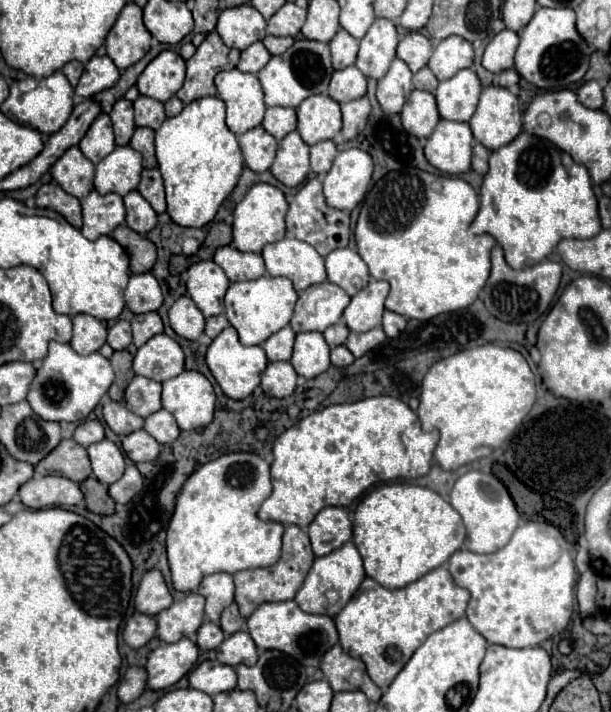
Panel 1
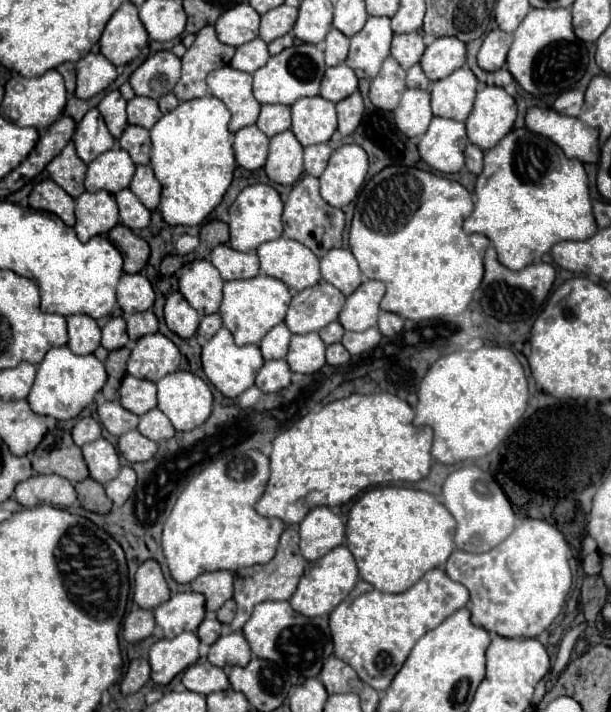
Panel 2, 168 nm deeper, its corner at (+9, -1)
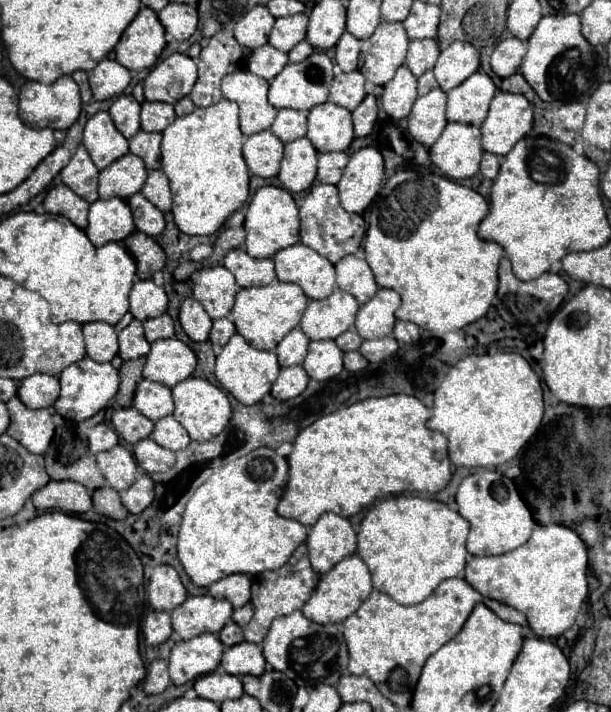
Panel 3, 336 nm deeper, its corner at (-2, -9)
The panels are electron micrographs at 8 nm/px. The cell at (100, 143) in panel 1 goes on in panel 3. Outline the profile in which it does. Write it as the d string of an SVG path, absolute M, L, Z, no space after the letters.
M98 111L84 127L84 147L94 165L104 169L128 153L128 139L116 129L108 111Z

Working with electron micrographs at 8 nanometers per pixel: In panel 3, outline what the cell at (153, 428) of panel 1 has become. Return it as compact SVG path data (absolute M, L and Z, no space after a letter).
M172 415L162 417L154 423L152 439L170 451L180 451L190 445L190 437L188 437L186 429Z

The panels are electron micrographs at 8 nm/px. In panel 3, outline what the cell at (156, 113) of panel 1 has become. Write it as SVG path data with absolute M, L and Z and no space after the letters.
M158 101L142 103L142 129L144 131L164 131L174 119L176 119L176 113L170 103L158 103Z

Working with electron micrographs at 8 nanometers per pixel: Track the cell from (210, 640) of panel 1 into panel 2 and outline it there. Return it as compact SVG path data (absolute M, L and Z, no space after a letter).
M205 617L203 623L197 629L197 637L199 637L201 643L211 645L211 643L217 641L217 637L221 635L221 631L223 631L223 625L215 617Z

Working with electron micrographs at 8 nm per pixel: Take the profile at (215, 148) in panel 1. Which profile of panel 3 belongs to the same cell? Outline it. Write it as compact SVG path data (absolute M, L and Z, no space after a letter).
M220 99L220 101L216 103L216 105L210 105L210 107L204 107L204 109L202 109L202 107L196 107L196 109L192 111L192 113L188 113L188 115L182 115L182 117L176 117L176 121L174 121L174 123L170 123L170 125L168 125L168 127L166 127L164 131L162 131L162 171L164 171L164 173L166 173L166 177L170 179L170 189L172 189L172 195L174 195L174 207L172 207L172 215L174 215L174 223L178 225L178 229L180 229L180 231L184 231L186 235L210 236L216 233L218 229L220 229L224 225L224 221L226 221L226 219L228 219L228 217L230 217L230 215L232 215L232 213L234 213L236 209L240 209L240 207L242 207L242 205L248 199L250 190L250 178L252 176L258 175L254 175L254 173L250 171L250 167L246 165L246 159L244 159L244 151L242 151L242 145L244 145L244 137L248 137L248 135L242 135L242 131L240 131L240 125L238 125L238 105L236 105L234 101L228 101L228 99Z

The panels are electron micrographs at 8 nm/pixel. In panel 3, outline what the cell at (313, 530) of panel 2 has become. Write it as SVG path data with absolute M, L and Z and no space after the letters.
M324 513L306 537L310 563L316 573L324 575L340 559L356 553L356 531L346 517Z

